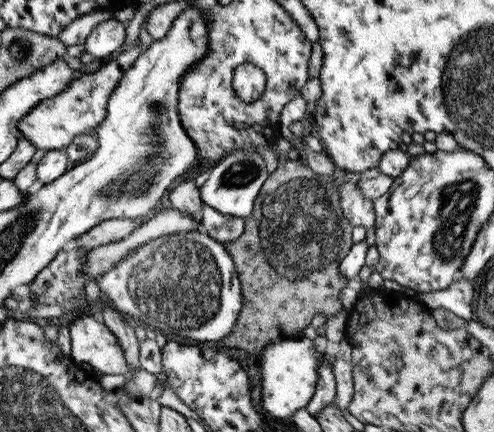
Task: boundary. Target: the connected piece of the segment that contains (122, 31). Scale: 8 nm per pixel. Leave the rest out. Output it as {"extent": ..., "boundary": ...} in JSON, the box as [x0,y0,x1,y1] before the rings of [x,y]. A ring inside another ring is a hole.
{"extent":[83,18,127,61],"boundary":[[[111,18],[99,23],[89,33],[89,37],[83,44],[85,44],[86,48],[85,53],[95,56],[95,60],[98,61],[120,50],[126,40],[127,30],[125,23]]]}

